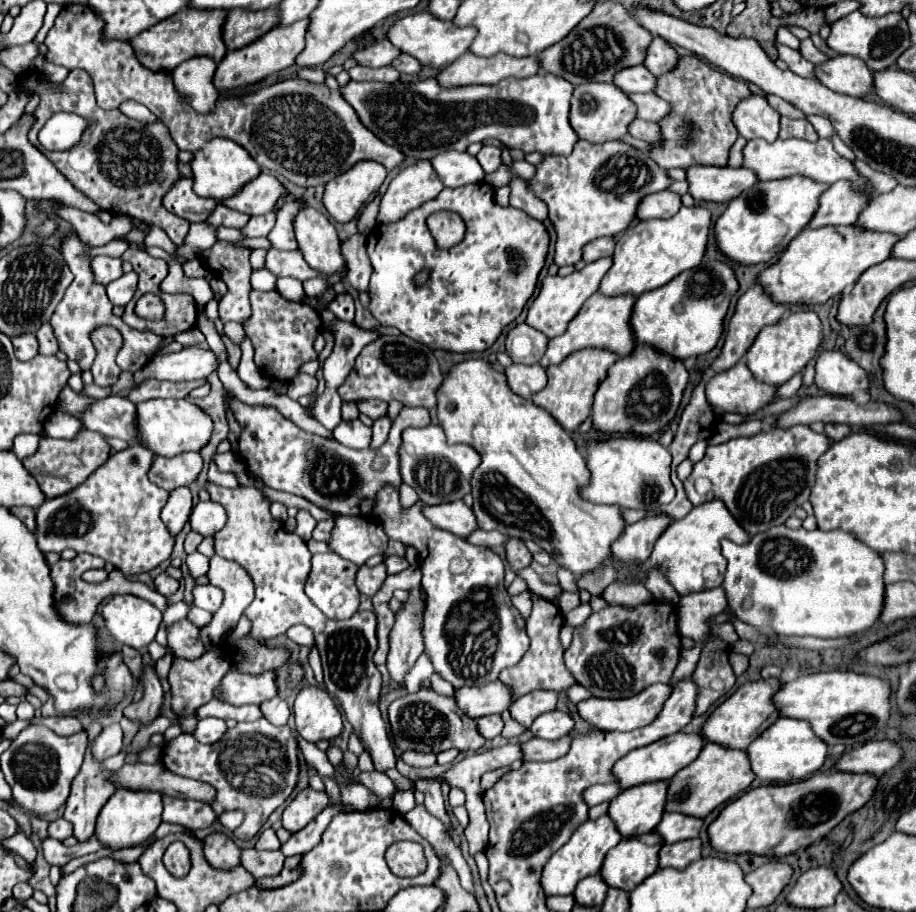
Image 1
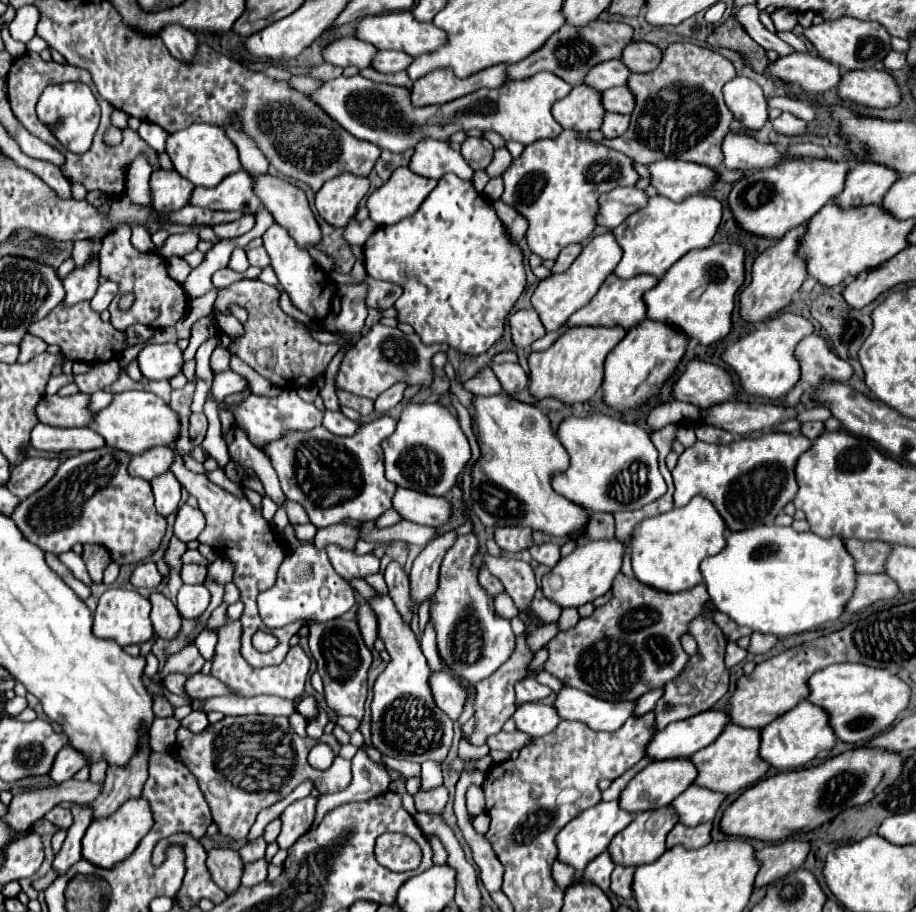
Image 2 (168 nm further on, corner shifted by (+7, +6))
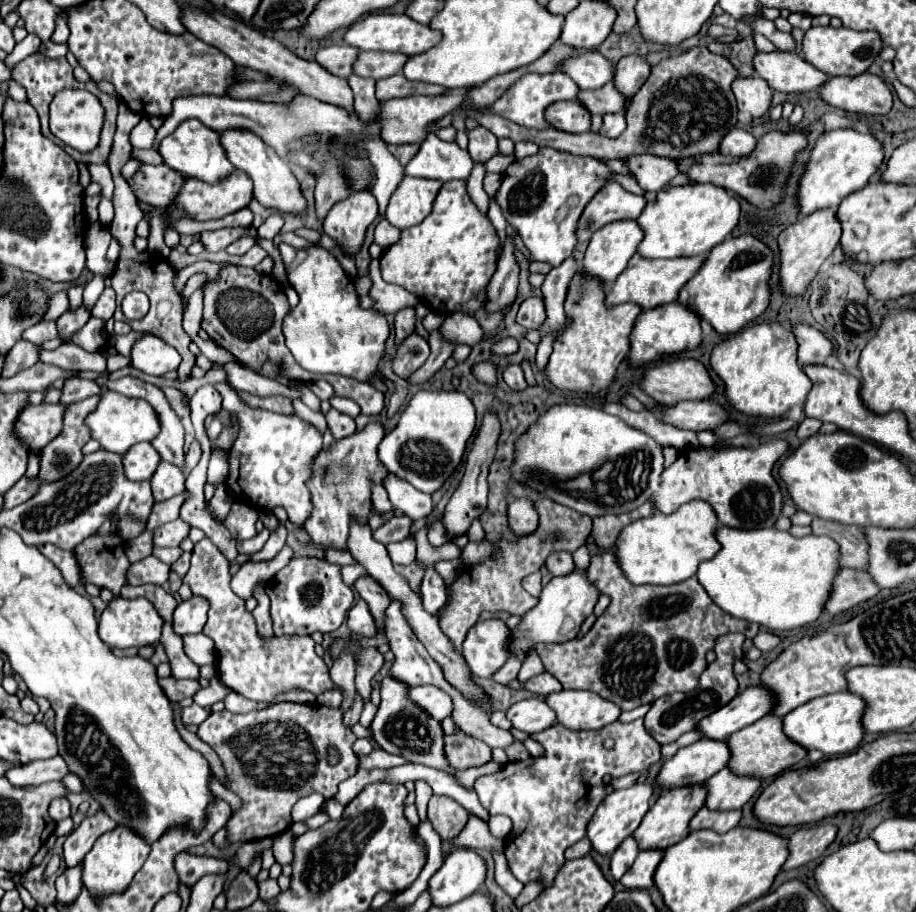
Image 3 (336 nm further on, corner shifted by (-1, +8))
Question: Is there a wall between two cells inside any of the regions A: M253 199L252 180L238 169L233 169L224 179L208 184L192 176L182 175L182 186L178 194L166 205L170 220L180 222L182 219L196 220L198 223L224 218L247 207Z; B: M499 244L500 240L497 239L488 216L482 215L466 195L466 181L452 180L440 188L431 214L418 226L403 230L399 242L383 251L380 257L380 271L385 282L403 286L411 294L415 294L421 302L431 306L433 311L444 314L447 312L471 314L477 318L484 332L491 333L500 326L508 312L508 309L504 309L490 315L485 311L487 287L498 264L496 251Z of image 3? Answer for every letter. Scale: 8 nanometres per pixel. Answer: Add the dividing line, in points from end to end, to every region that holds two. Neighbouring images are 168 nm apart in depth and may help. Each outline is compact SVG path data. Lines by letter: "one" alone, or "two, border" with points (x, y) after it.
A: one
B: one

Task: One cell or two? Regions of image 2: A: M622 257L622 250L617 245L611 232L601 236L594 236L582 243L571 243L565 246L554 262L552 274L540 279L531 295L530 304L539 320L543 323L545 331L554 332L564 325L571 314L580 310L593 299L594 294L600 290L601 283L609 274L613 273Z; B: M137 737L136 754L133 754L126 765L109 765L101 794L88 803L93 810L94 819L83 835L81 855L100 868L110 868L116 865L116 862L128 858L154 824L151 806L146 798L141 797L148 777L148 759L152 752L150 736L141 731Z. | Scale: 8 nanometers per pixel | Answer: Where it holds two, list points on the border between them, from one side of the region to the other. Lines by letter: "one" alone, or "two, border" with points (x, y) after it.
A: two, border (584, 244), (578, 255), (564, 270), (552, 273)
B: two, border (140, 797), (130, 797), (110, 813), (94, 819)

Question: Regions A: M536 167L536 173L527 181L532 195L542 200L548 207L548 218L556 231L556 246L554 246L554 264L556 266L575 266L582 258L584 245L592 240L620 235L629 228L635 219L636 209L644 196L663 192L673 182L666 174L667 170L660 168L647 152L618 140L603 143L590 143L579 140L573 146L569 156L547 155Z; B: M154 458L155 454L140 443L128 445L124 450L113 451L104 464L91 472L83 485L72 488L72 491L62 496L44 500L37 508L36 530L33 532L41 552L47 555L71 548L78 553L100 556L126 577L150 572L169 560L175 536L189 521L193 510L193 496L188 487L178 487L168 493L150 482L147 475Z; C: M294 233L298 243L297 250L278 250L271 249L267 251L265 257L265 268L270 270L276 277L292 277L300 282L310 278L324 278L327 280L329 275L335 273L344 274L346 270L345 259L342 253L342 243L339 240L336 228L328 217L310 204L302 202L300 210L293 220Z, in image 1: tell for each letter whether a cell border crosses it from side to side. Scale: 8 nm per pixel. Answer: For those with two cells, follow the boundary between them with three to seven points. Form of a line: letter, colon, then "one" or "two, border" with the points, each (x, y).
A: one
B: two, border (169, 493), (161, 508), (160, 519), (174, 536)
C: two, border (298, 248), (301, 256), (310, 266), (327, 276)

